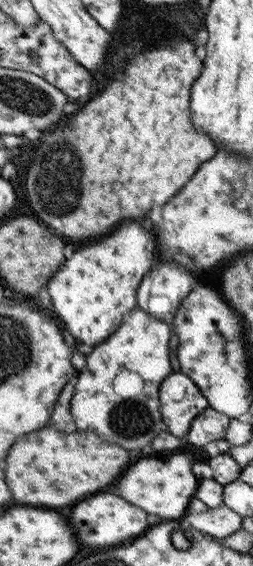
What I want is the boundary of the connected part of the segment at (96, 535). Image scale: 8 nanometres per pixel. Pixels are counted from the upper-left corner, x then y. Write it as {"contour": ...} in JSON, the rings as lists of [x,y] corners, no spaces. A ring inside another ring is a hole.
{"contour":[[[97,493],[77,503],[71,511],[69,523],[81,547],[93,547],[93,549],[118,546],[122,541],[135,539],[147,530],[145,511],[125,501],[121,496],[111,495],[111,493]]]}

